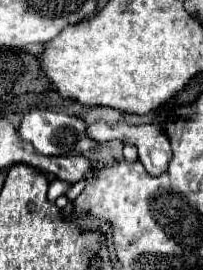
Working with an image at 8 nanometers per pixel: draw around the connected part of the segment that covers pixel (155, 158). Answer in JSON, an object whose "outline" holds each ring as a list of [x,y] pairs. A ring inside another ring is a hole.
{"outline":[[[85,123],[89,139],[95,143],[107,141],[127,141],[139,149],[143,167],[151,175],[161,175],[167,171],[171,161],[171,145],[165,133],[157,125],[127,125],[127,123]]]}

